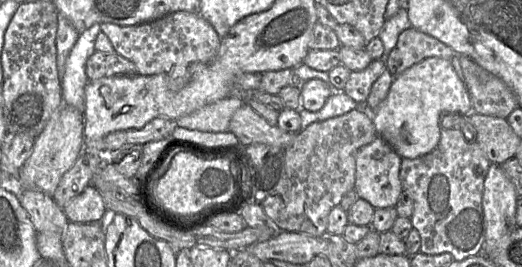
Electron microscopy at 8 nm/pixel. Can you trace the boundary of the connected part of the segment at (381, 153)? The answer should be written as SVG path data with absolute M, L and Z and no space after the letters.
M381 136L361 147L356 153L355 190L359 198L369 202L375 209L395 207L403 187L400 181L402 158Z

